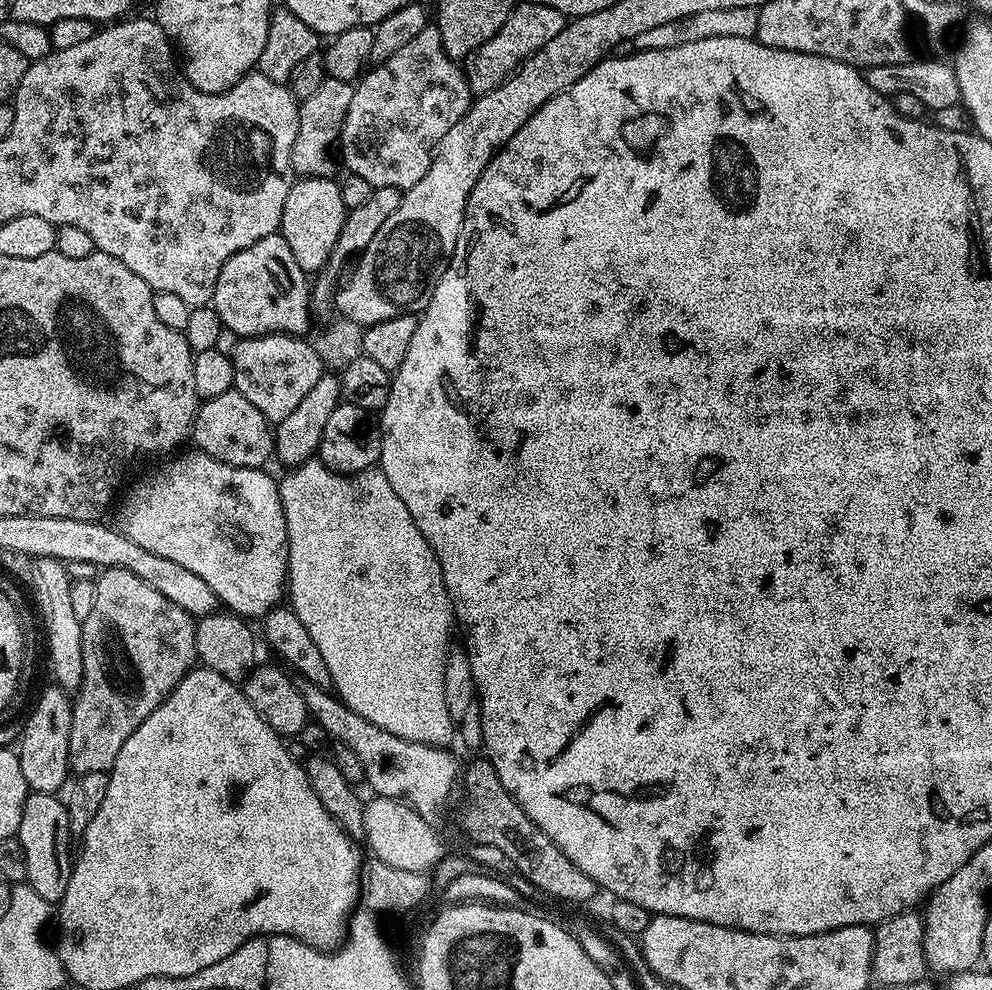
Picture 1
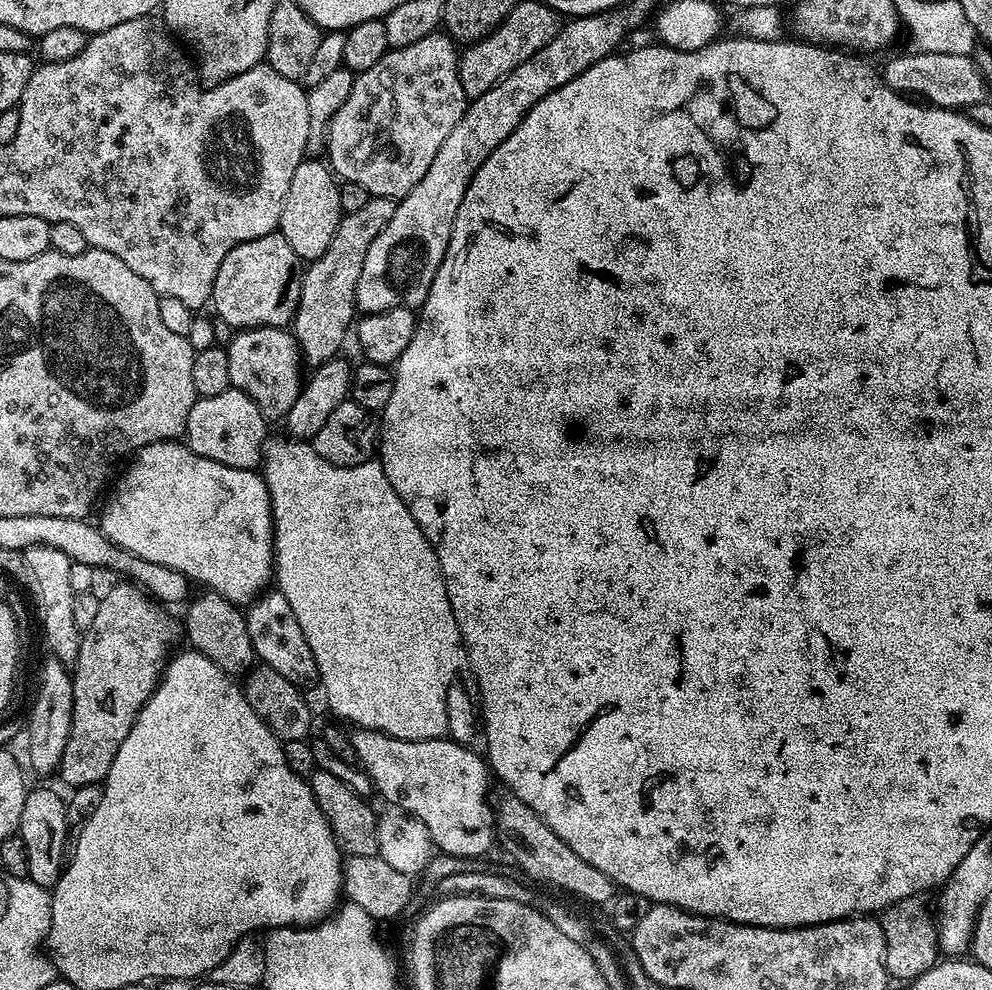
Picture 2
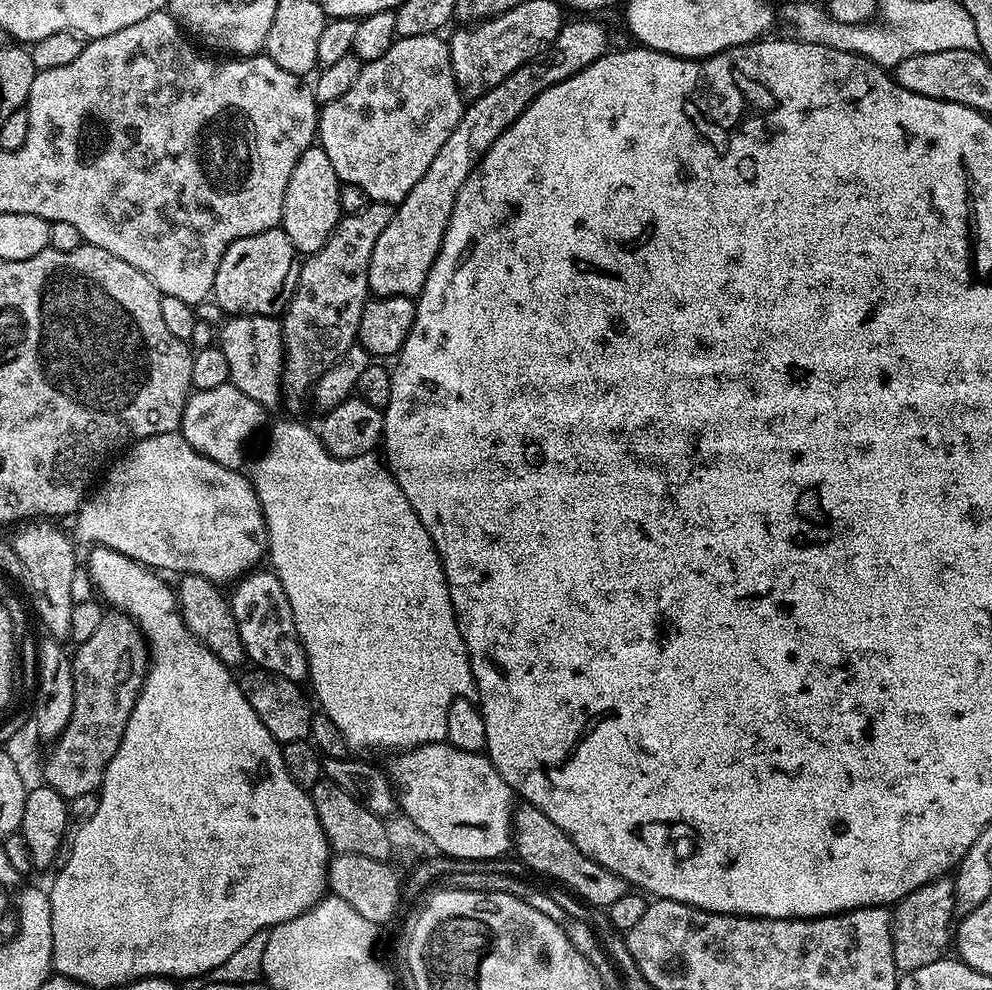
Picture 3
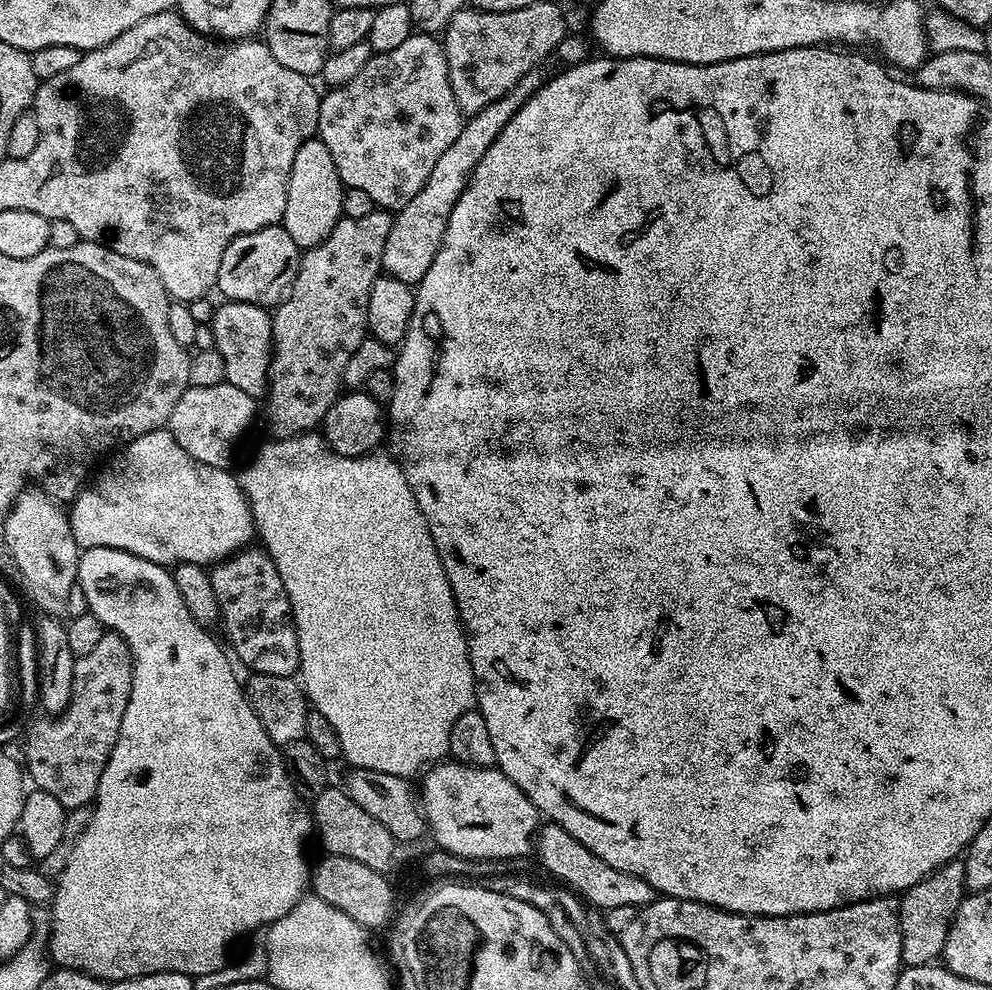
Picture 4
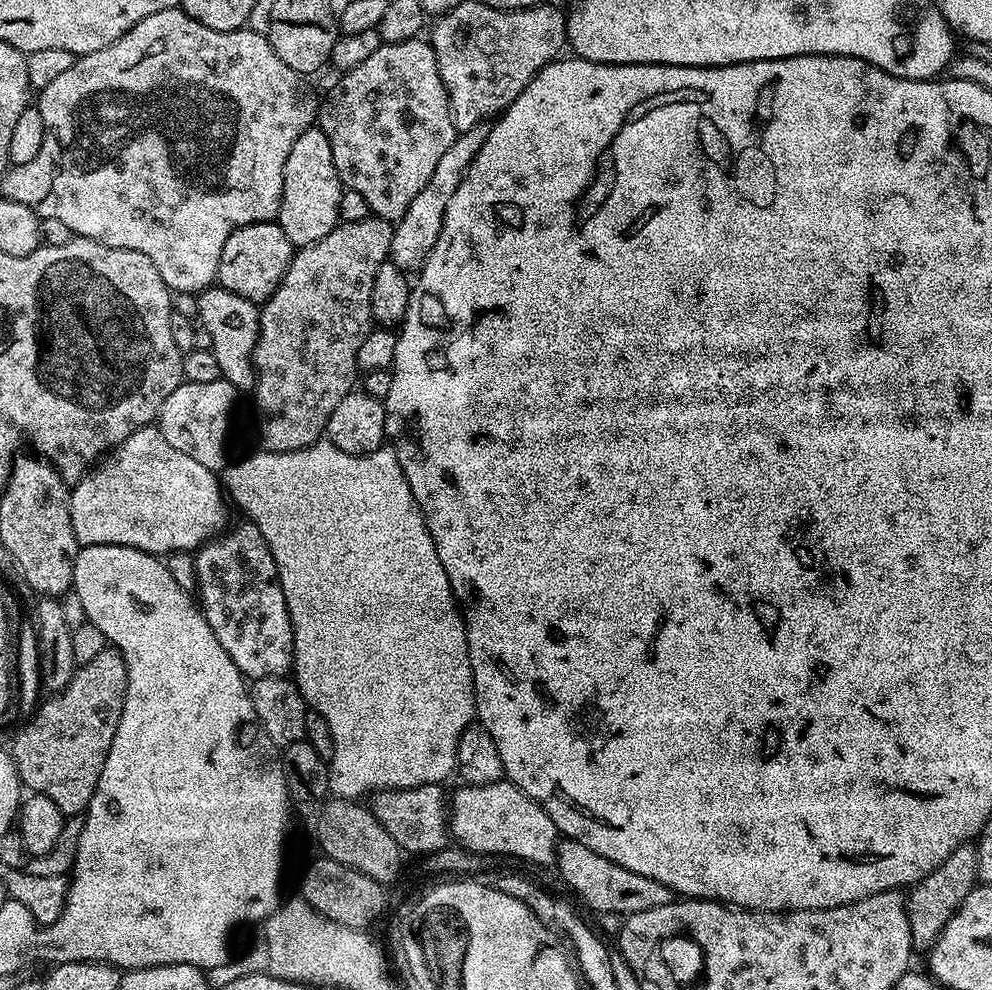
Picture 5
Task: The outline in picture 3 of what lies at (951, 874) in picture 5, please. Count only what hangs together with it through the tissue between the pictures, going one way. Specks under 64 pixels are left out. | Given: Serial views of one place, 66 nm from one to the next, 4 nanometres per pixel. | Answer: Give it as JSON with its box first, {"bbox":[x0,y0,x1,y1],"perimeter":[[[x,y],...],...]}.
{"bbox":[891,874,956,973],"perimeter":[[[945,874],[918,886],[910,894],[896,901],[891,909],[892,945],[894,962],[901,973],[918,970],[918,966],[930,966],[930,962],[945,959],[950,941],[954,936],[954,913],[956,912],[956,881]]]}

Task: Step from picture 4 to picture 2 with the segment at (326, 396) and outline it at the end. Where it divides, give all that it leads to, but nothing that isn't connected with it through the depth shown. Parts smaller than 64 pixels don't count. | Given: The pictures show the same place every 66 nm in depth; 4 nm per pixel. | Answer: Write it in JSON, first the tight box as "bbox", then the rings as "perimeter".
{"bbox":[290,196,397,366],"perimeter":[[[369,196],[366,206],[362,206],[353,212],[343,213],[338,222],[338,230],[334,230],[334,239],[330,246],[326,246],[326,254],[322,254],[317,260],[311,261],[303,269],[300,277],[300,301],[296,307],[296,317],[292,320],[290,331],[300,344],[300,354],[303,363],[308,366],[324,364],[337,355],[336,352],[344,344],[344,339],[349,339],[350,329],[358,316],[356,306],[356,291],[358,290],[358,278],[362,275],[362,262],[366,262],[366,250],[370,250],[370,242],[386,230],[386,222],[394,218],[394,210],[397,201],[391,196]]]}

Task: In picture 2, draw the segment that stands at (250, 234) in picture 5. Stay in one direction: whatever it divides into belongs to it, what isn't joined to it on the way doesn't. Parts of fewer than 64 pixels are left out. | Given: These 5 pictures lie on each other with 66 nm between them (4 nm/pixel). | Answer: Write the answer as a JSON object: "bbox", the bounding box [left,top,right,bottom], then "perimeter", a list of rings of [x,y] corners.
{"bbox":[210,231,302,330],"perimeter":[[[280,231],[242,242],[222,258],[218,278],[214,278],[210,308],[233,330],[288,328],[300,301],[301,275],[302,261]]]}

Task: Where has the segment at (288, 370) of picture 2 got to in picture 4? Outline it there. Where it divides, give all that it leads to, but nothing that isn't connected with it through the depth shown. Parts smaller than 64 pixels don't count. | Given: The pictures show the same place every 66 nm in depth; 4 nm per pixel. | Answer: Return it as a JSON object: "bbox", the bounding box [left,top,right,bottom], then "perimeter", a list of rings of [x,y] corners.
{"bbox":[210,300,272,398],"perimeter":[[[230,300],[213,311],[210,325],[218,354],[226,362],[226,382],[260,398],[268,391],[268,367],[272,364],[272,317],[269,309]]]}

